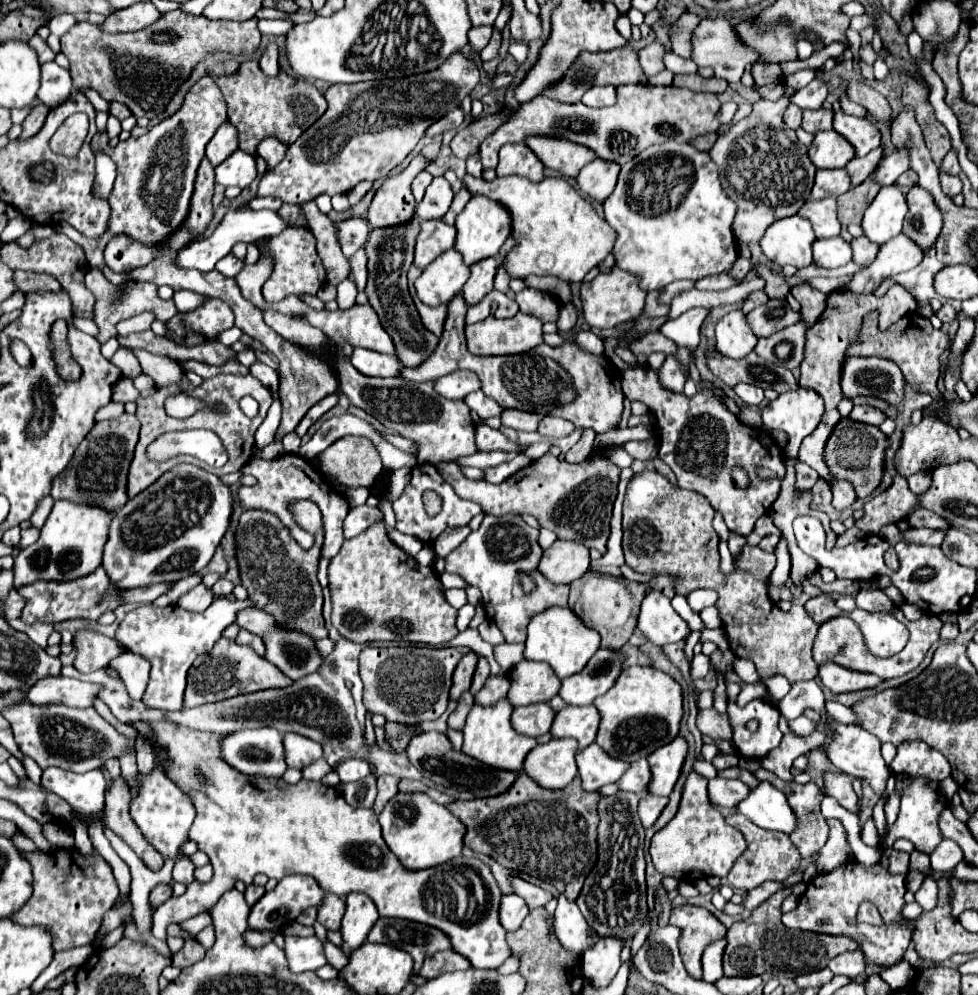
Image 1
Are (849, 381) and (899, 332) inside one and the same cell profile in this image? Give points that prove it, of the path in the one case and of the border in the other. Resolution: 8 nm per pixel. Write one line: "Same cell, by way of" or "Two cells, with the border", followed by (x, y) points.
Two cells, with the border (845, 357), (874, 356), (893, 361), (901, 369), (902, 375), (905, 379), (906, 387)

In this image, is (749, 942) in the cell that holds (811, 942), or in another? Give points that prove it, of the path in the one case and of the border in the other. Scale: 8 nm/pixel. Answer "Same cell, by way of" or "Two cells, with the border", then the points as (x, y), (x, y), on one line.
Same cell, by way of (780, 953)

